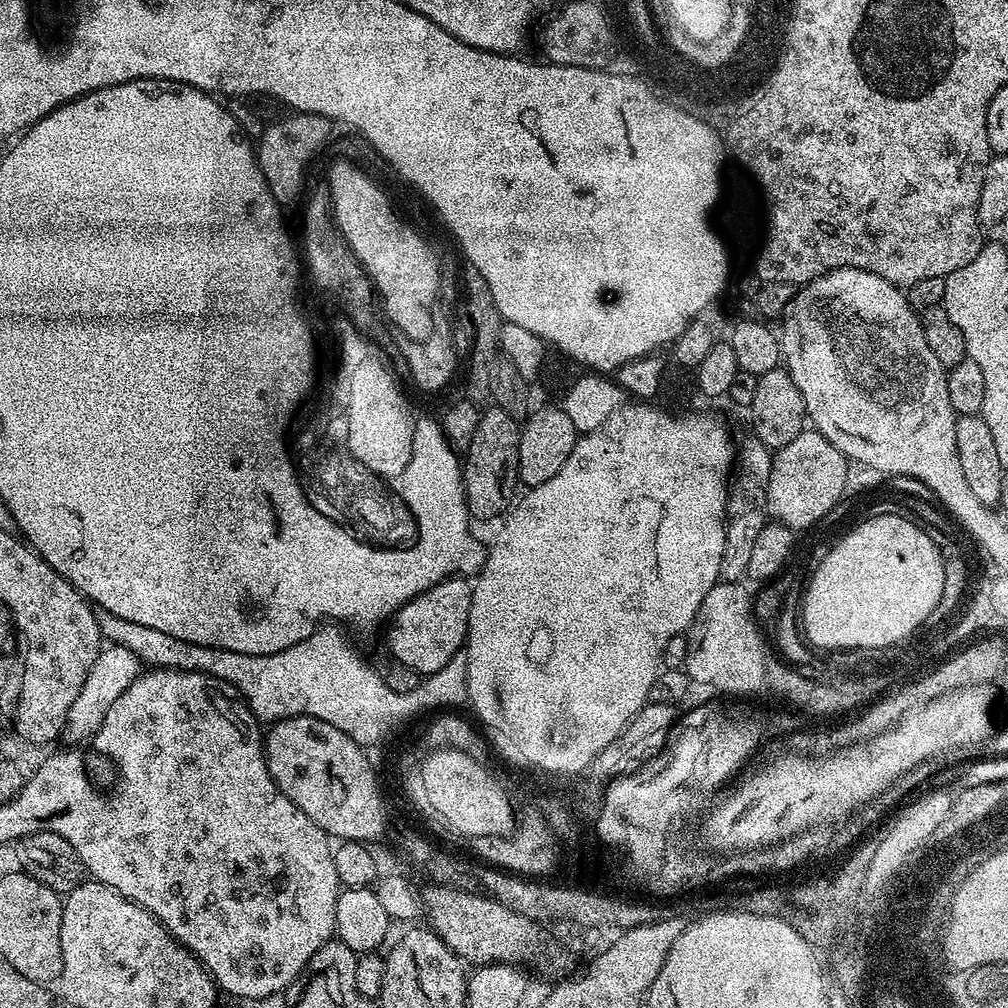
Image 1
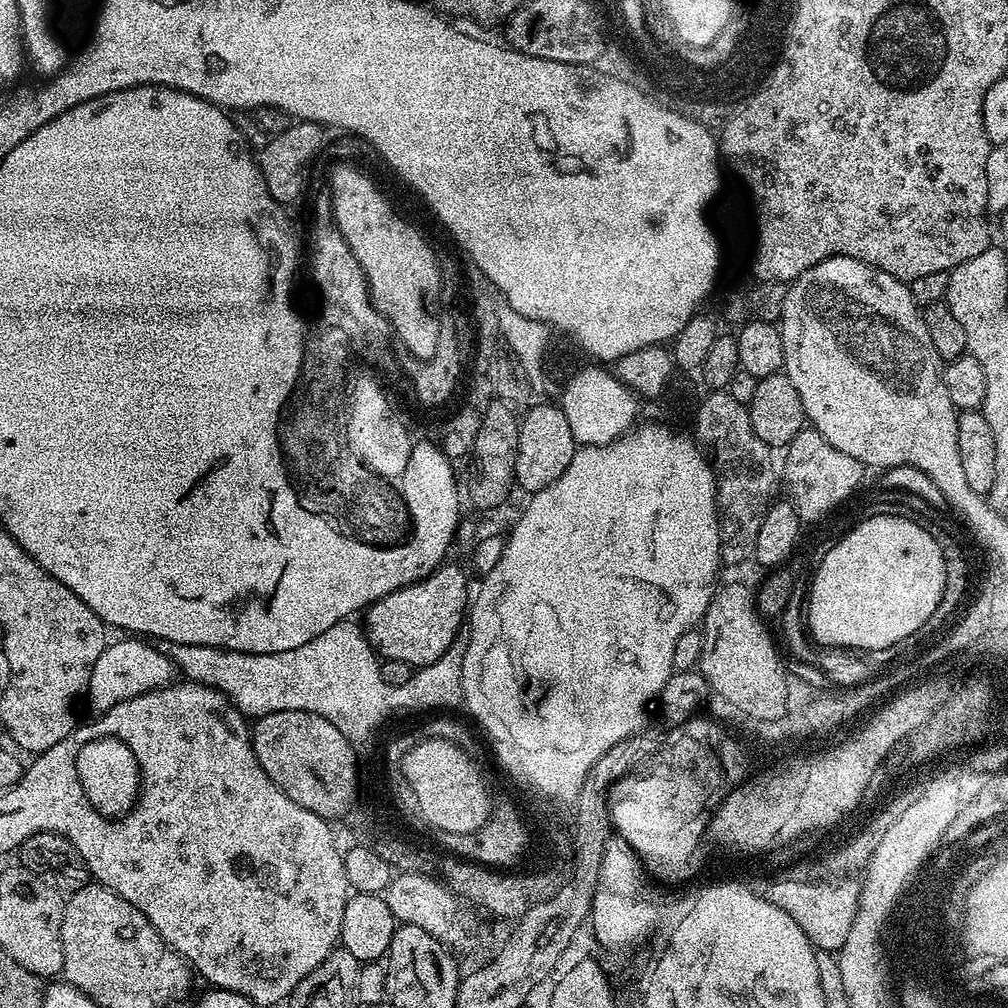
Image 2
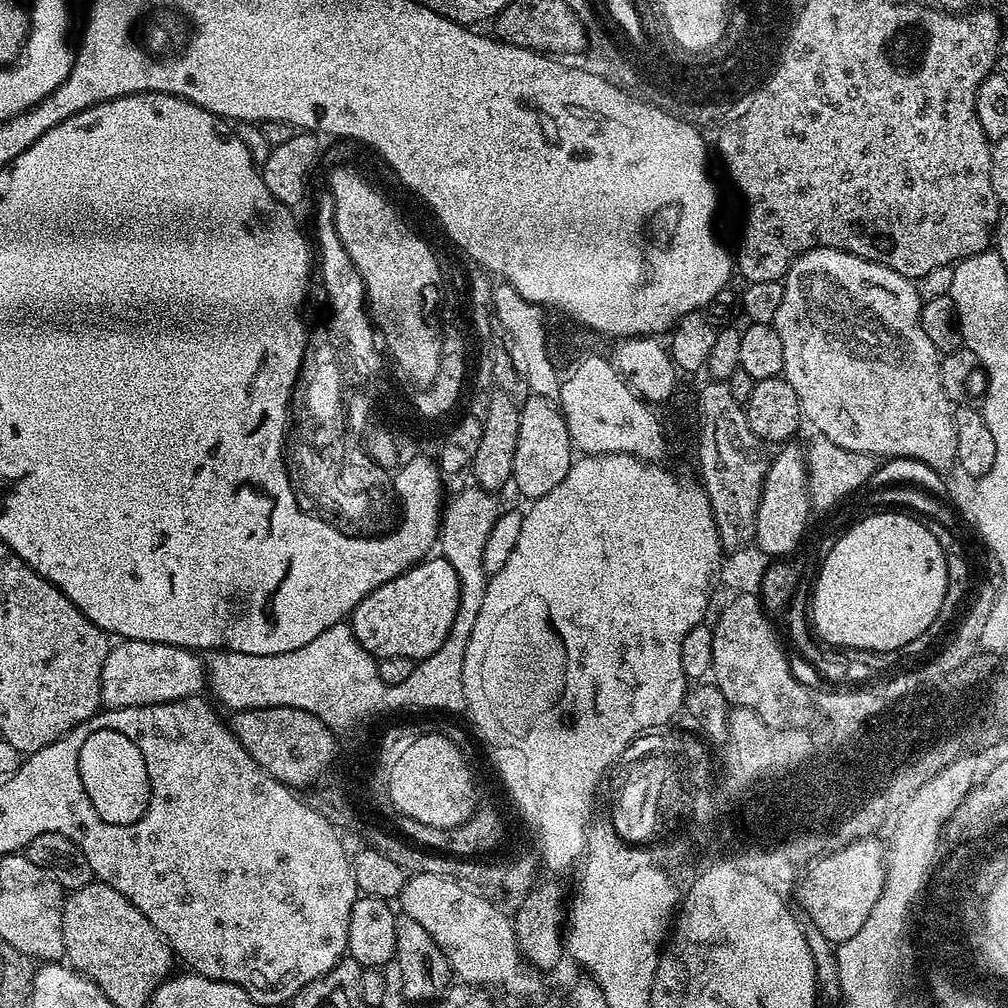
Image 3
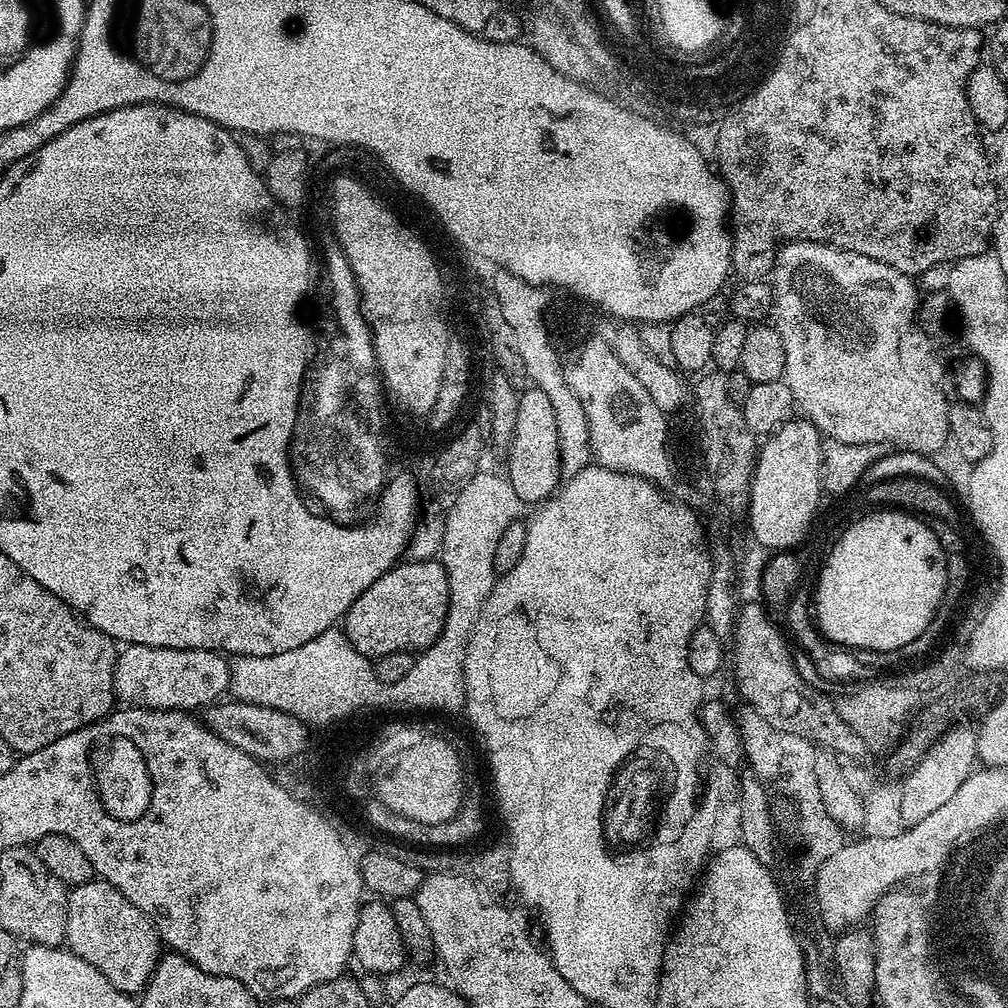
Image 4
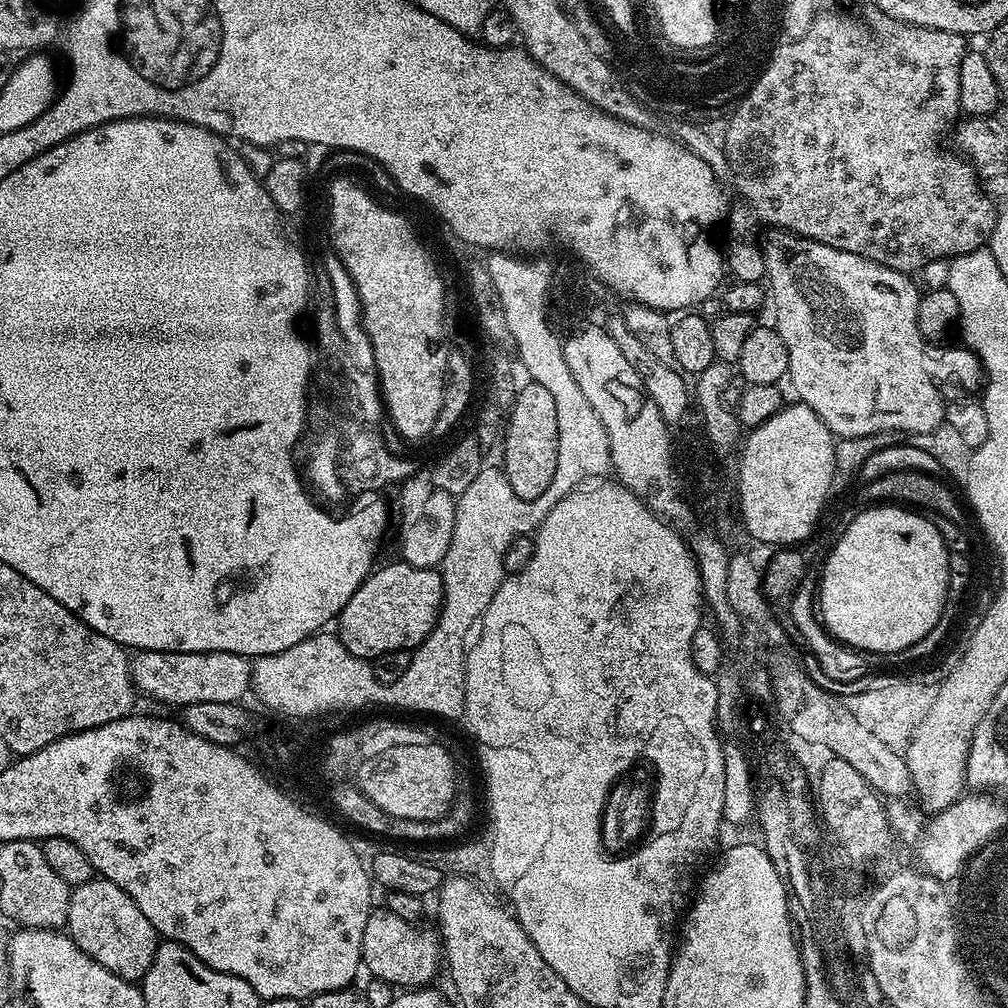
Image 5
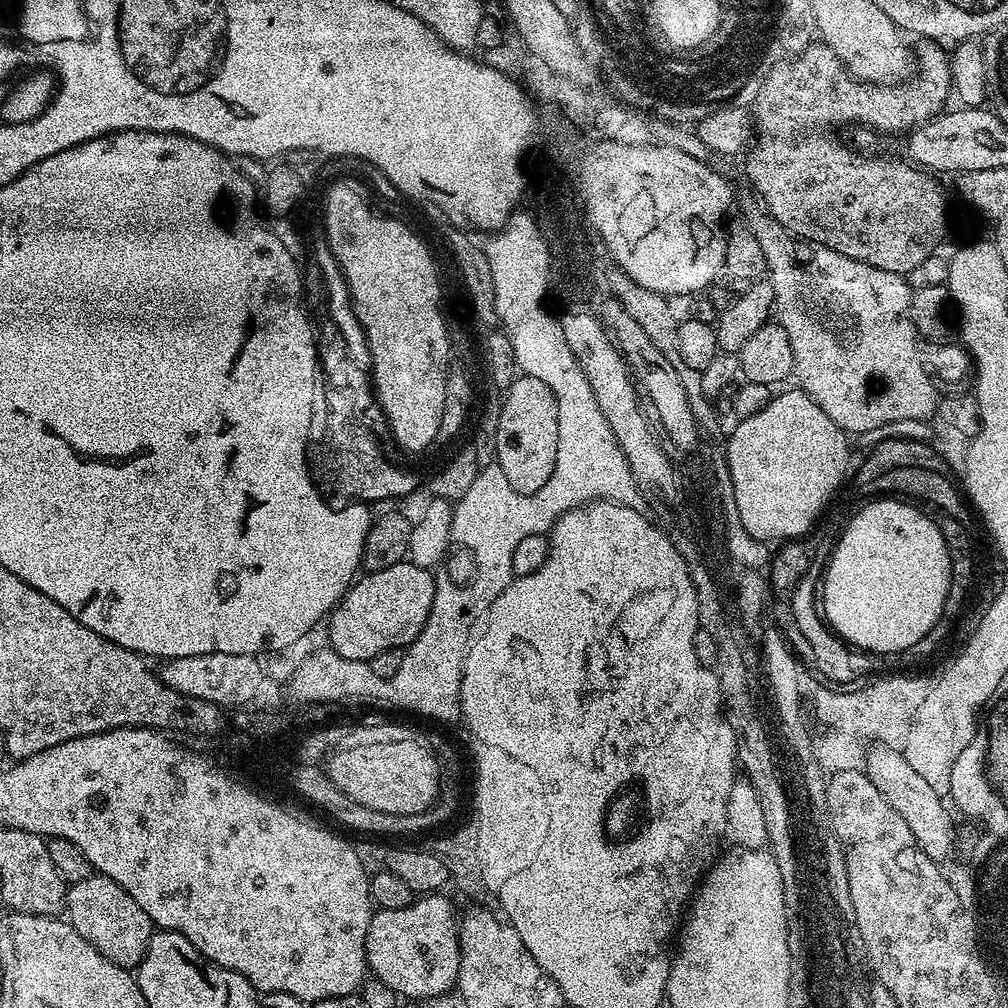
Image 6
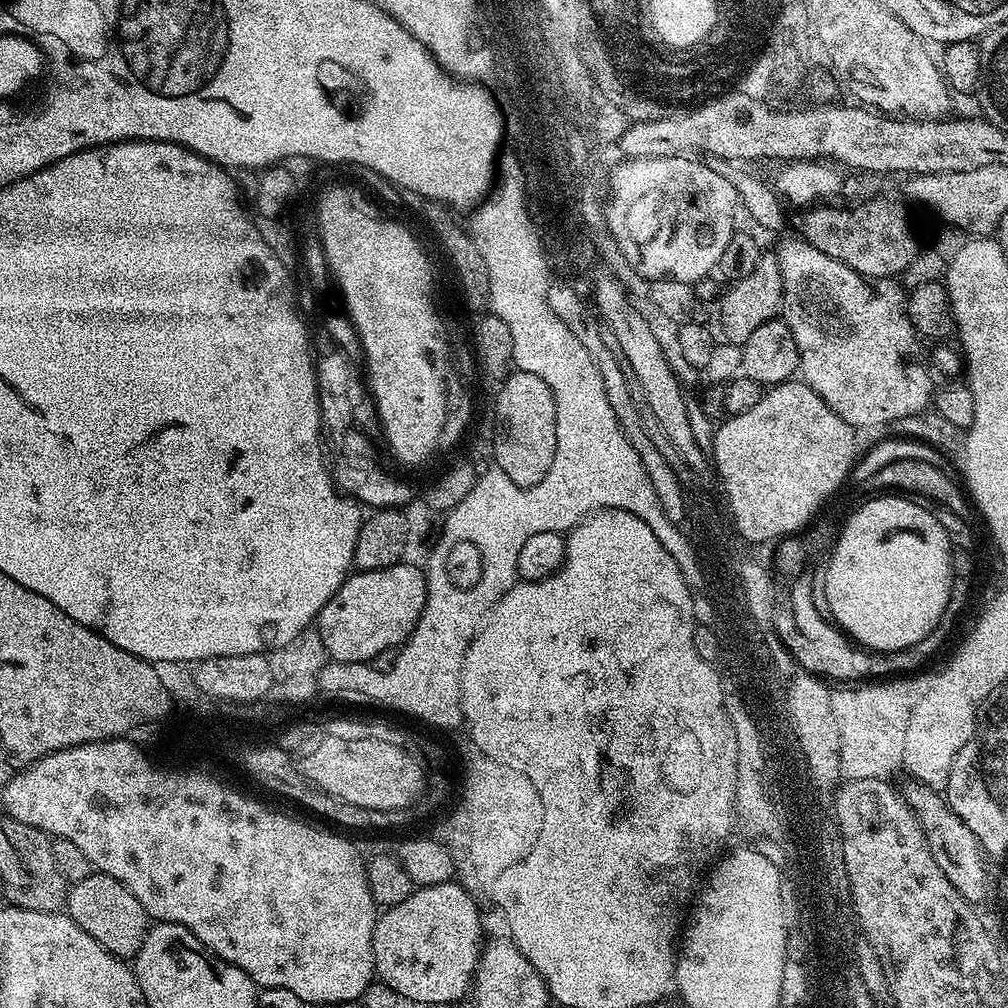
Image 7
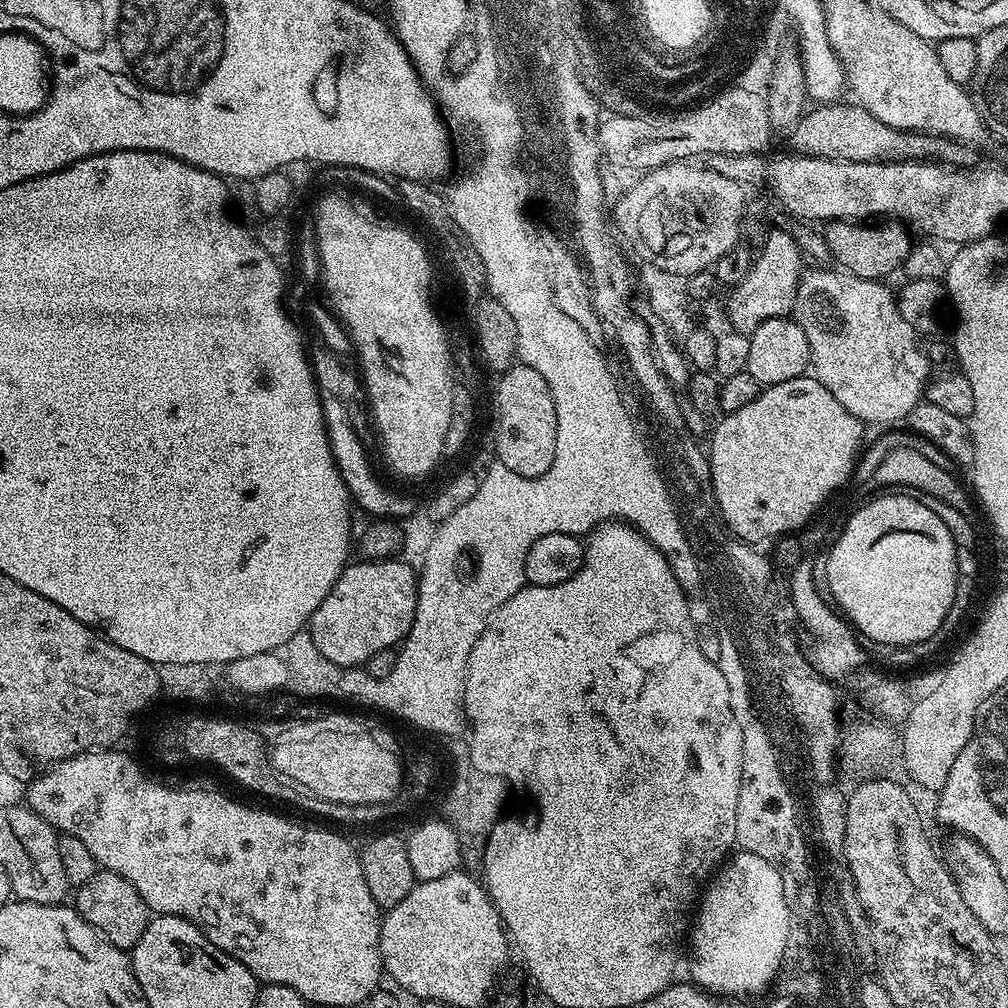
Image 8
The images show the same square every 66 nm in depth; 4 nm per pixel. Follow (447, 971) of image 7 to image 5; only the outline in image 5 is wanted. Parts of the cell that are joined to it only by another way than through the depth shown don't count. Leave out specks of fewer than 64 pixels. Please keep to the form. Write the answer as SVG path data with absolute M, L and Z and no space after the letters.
M373 910L368 915L366 930L362 930L362 950L360 959L363 967L368 968L368 976L385 980L393 986L428 986L433 983L432 979L436 976L436 971L442 968L442 949L439 935L431 928L416 929L417 925L411 920L398 918L398 914L387 910Z

